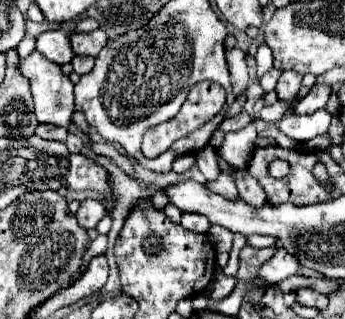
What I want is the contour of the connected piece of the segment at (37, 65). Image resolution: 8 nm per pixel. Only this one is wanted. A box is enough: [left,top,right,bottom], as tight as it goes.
[18,52,74,128]

